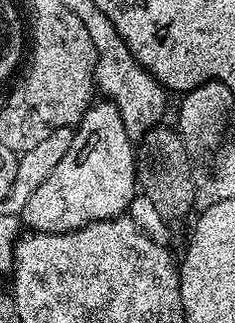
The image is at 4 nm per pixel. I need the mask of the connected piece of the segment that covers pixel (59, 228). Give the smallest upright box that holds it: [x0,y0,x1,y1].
[39,101,137,232]

